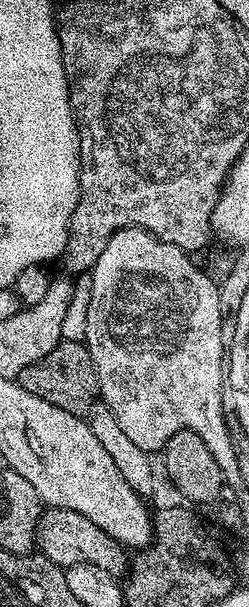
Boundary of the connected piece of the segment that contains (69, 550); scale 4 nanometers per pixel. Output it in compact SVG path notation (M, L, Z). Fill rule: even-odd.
M49 506L38 520L35 544L41 553L62 568L72 566L96 566L106 570L115 577L123 576L129 568L130 557L118 541L100 527L96 527L90 519L67 508Z

